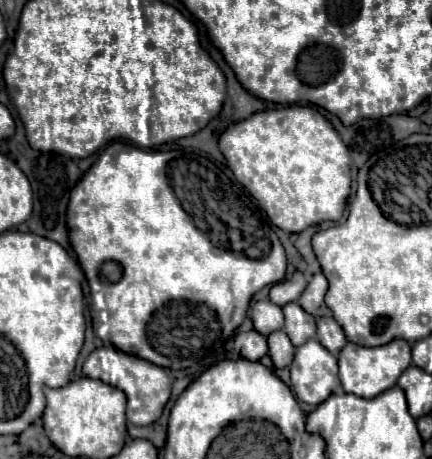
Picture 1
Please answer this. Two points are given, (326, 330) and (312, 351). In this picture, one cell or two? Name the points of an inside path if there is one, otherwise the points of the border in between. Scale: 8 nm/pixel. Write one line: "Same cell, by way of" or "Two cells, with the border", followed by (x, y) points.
Two cells, with the border (316, 338), (327, 350), (329, 350), (331, 354), (338, 355)

